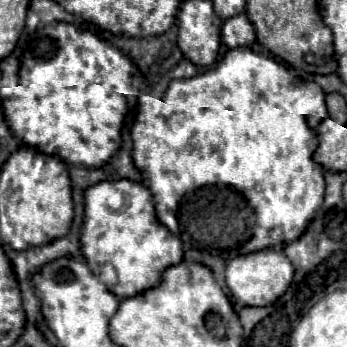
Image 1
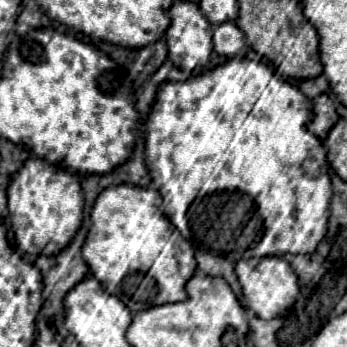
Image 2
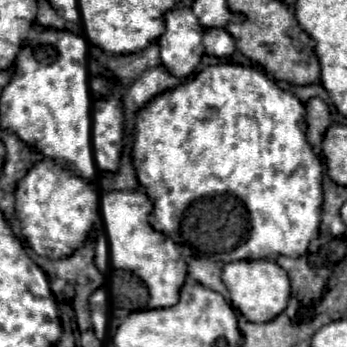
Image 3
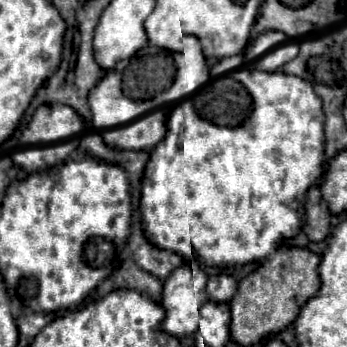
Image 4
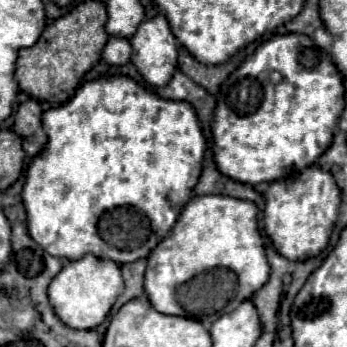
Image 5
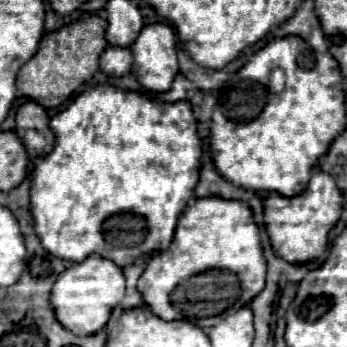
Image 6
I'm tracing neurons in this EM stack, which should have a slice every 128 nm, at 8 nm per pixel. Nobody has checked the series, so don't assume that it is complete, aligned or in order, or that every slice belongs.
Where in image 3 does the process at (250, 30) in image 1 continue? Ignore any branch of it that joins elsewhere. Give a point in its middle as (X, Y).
(217, 42)

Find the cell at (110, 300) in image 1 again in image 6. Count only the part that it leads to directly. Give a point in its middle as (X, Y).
(233, 338)

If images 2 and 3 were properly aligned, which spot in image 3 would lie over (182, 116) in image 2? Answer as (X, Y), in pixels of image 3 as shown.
(173, 116)

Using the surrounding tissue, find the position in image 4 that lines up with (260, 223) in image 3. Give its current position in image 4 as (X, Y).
(267, 106)

